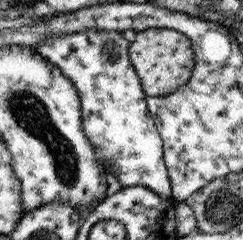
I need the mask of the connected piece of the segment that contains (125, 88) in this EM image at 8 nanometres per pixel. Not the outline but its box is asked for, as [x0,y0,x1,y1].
[35,29,171,198]

